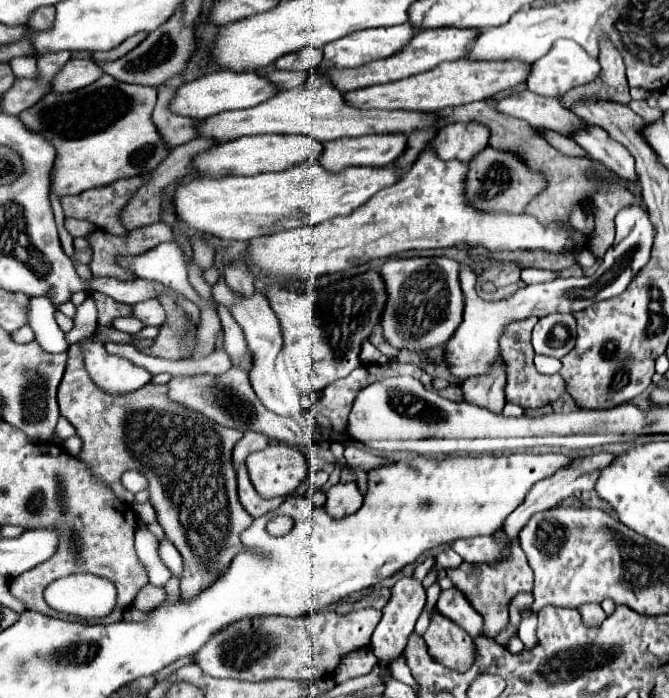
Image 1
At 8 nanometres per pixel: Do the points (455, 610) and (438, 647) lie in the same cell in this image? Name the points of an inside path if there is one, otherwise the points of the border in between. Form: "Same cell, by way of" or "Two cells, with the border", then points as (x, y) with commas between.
Two cells, with the border (436, 608), (437, 611), (441, 612), (441, 615), (445, 615), (451, 621), (456, 622), (457, 625), (460, 625), (475, 639)

